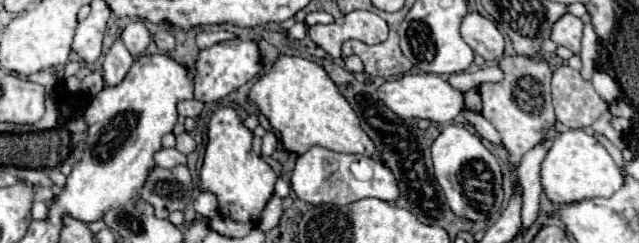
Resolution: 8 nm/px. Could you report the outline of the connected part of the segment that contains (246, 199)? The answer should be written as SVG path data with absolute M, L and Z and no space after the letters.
M220 106L208 124L208 146L204 154L204 164L200 172L200 182L204 190L210 190L218 196L220 214L240 220L240 222L258 222L258 214L274 192L276 174L262 162L258 154L252 152L252 132L242 124L238 112L230 106Z

